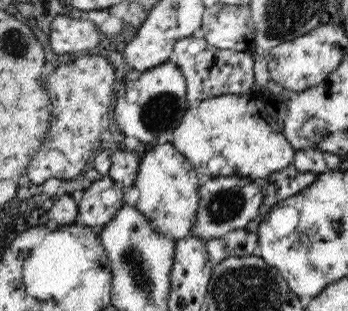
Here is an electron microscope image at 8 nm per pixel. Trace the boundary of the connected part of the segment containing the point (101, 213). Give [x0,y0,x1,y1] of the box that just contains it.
[80,176,122,227]

